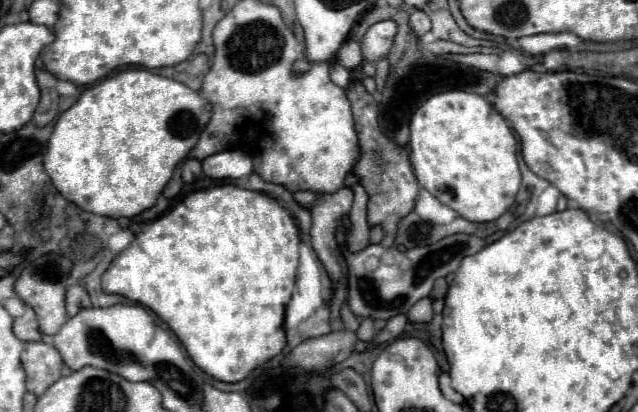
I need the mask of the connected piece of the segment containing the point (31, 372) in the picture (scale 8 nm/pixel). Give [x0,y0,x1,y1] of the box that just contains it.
[22,340,62,396]

